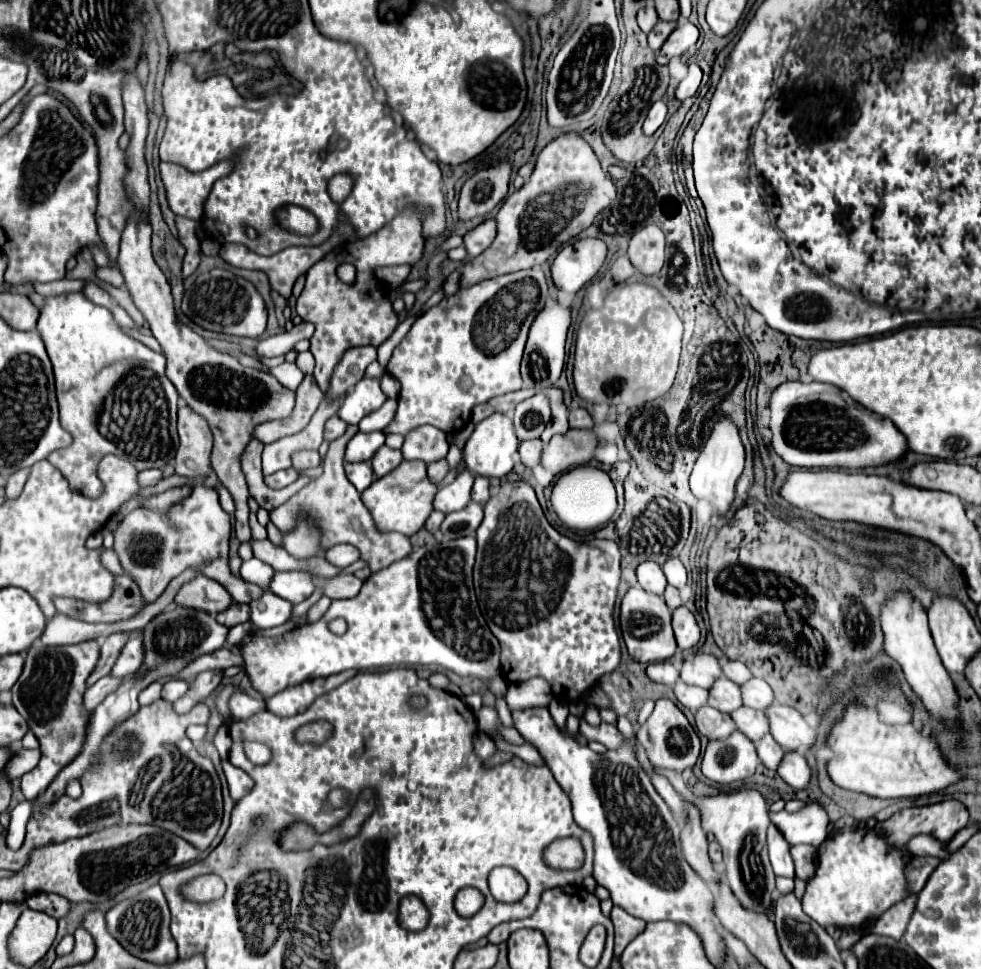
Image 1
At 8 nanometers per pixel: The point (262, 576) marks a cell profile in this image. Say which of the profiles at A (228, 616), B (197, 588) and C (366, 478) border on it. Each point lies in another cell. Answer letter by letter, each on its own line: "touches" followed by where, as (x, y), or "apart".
A: apart
B: apart
C: apart

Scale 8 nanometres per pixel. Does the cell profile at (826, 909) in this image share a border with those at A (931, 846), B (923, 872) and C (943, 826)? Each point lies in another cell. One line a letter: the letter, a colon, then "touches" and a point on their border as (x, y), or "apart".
A: touches (908, 850)
B: touches (904, 875)
C: touches (885, 840)

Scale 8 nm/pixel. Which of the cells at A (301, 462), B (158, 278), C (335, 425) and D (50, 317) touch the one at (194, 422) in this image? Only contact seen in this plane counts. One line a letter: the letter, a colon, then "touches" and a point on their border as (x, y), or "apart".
A: apart
B: touches (210, 430)
C: apart
D: touches (177, 432)

